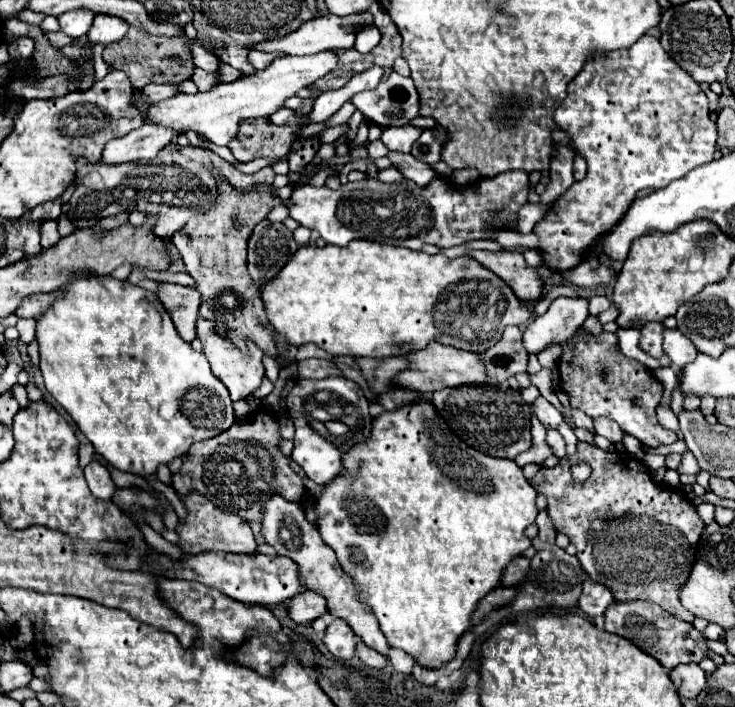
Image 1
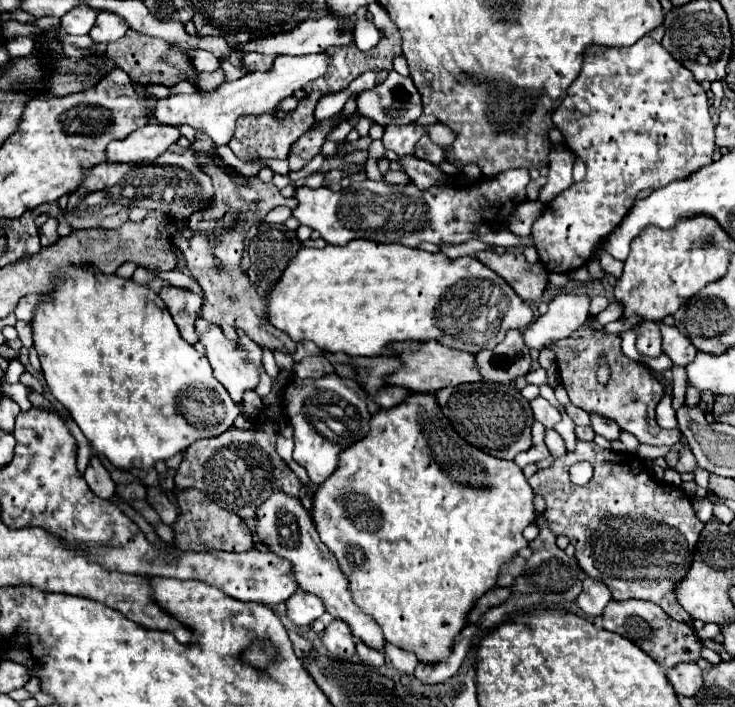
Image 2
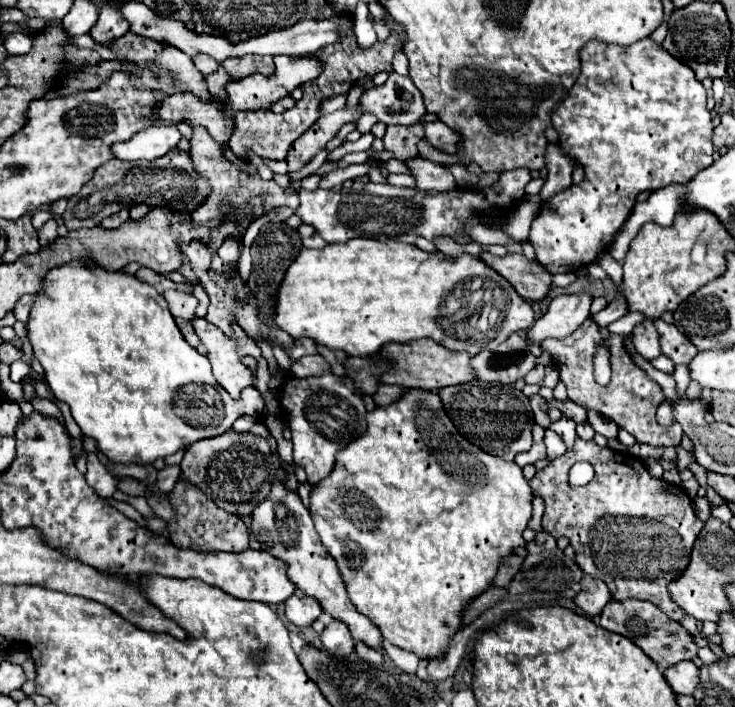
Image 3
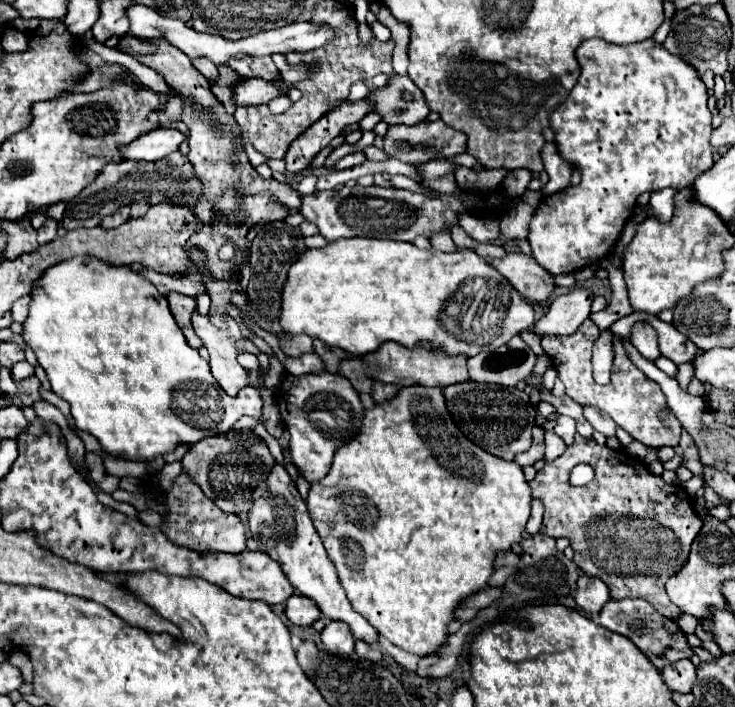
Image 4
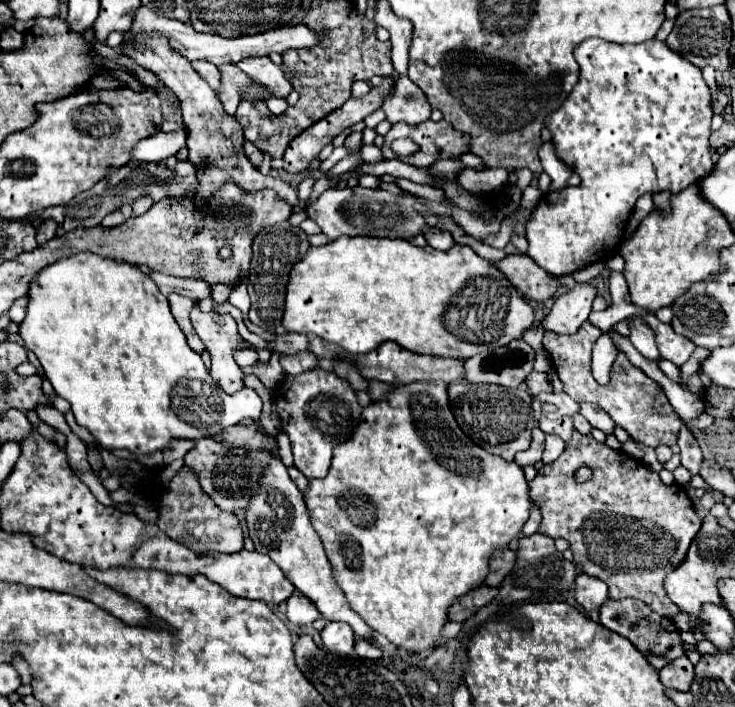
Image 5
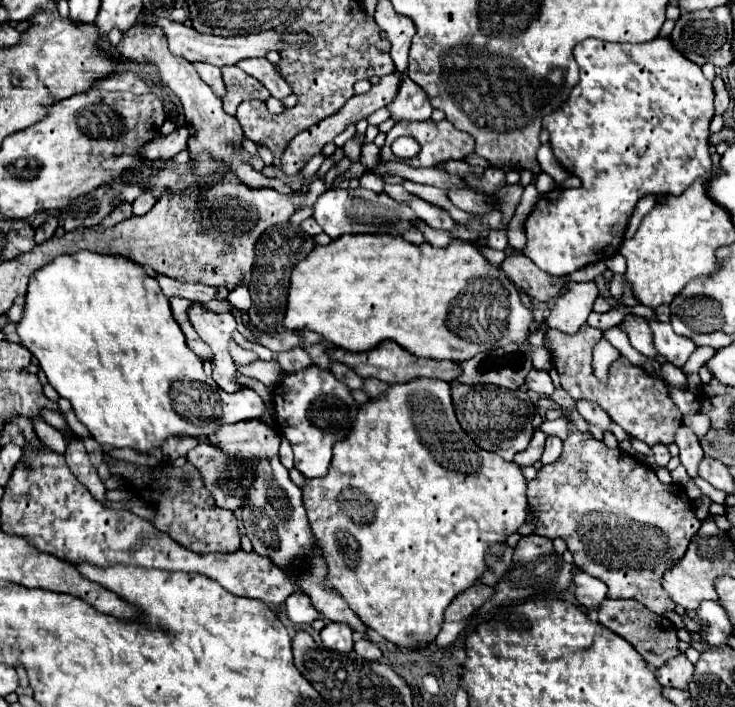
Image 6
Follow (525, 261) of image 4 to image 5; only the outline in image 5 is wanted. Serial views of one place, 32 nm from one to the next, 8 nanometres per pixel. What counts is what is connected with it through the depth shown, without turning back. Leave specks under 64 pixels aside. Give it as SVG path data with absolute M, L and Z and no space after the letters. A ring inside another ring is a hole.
M508 254L506 258L494 262L494 266L530 302L546 302L560 288L558 278L550 276L526 254Z

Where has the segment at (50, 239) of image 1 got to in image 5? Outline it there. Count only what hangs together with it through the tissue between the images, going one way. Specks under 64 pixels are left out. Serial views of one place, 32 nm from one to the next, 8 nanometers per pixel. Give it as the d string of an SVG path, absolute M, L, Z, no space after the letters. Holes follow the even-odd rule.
M52 218L44 220L44 222L40 224L40 228L38 228L38 236L36 236L38 244L44 244L44 242L52 240L52 238L56 236L56 228L58 228L58 224L56 224Z

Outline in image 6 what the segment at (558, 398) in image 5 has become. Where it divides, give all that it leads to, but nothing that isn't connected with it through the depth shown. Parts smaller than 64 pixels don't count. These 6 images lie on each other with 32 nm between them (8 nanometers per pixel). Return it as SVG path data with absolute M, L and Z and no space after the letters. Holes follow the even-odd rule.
M558 388L558 390L550 396L550 400L552 400L552 402L556 402L560 410L568 410L568 412L576 410L576 402L574 402L574 400L572 400L572 398L562 390L562 388Z

